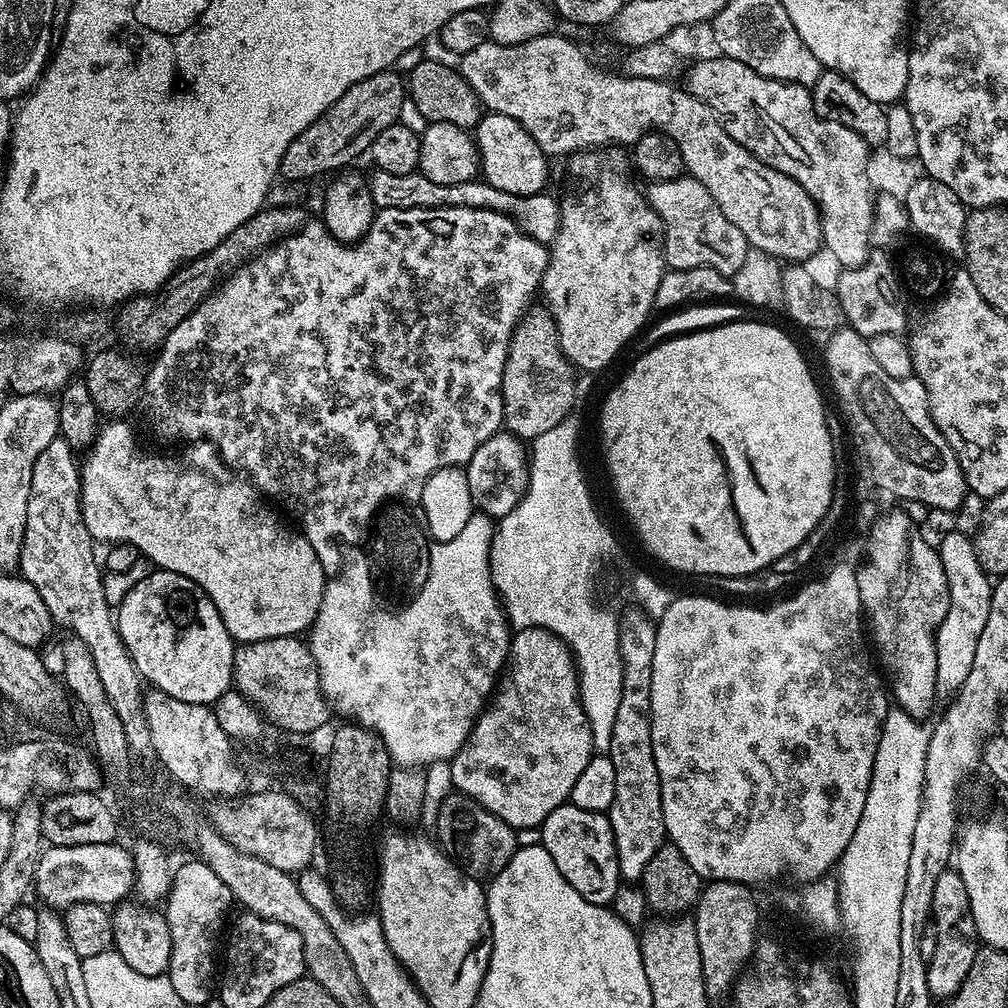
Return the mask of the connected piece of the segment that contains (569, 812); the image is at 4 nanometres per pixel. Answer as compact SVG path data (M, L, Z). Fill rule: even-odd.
M569 802L545 818L538 835L539 843L543 844L550 858L554 858L554 866L562 870L562 878L566 878L586 902L605 906L613 903L622 881L614 850L614 834L605 813L582 810Z

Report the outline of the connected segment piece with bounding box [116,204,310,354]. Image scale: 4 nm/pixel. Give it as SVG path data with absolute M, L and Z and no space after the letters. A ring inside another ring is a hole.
M292 204L286 205L285 208L261 208L260 212L251 216L245 224L233 228L231 234L214 250L181 264L160 291L133 296L127 301L119 309L120 317L116 320L116 332L121 340L119 343L136 354L155 353L170 334L170 330L174 330L174 326L178 326L182 318L189 316L218 287L225 276L238 271L247 260L254 259L278 241L293 236L309 219L309 213L304 213Z

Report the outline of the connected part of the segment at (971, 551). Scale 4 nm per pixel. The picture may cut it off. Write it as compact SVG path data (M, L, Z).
M955 530L939 537L938 551L942 570L946 572L946 582L950 590L950 606L946 610L946 618L936 628L936 658L938 668L936 670L937 693L954 694L966 682L966 674L970 674L970 665L974 662L974 649L978 647L978 638L982 634L982 626L986 626L986 614L990 614L990 594L992 593L993 581L978 562L976 545L973 537L968 536L962 530Z

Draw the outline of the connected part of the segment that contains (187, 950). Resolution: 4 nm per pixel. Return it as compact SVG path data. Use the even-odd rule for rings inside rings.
M191 858L172 877L172 889L166 901L166 919L170 926L170 962L166 973L170 986L174 986L181 1005L203 1006L214 996L214 981L218 972L212 969L212 959L216 956L216 939L224 924L224 915L234 901L226 882L210 870L199 858Z

